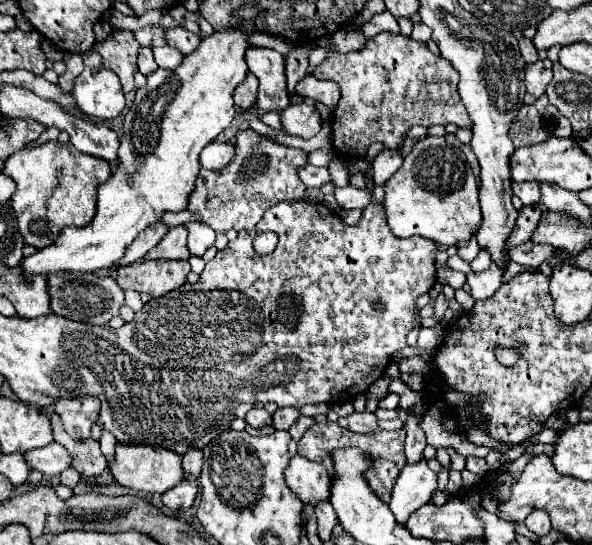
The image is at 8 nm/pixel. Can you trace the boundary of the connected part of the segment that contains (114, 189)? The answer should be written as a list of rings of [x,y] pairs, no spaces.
[[[229,29],[223,33],[213,33],[201,39],[201,45],[195,53],[185,55],[183,63],[175,69],[157,69],[147,77],[147,85],[137,89],[135,101],[125,115],[123,139],[119,145],[119,161],[109,181],[97,189],[97,211],[93,221],[87,227],[65,227],[55,243],[45,249],[39,249],[31,257],[21,261],[21,269],[31,281],[33,273],[61,273],[61,271],[79,271],[93,273],[103,267],[113,267],[123,257],[125,247],[149,225],[161,223],[167,211],[183,211],[189,203],[189,191],[195,189],[195,181],[201,171],[199,153],[205,145],[217,139],[217,135],[227,129],[235,117],[233,91],[245,81],[247,63],[245,49],[247,33],[241,29]]]

